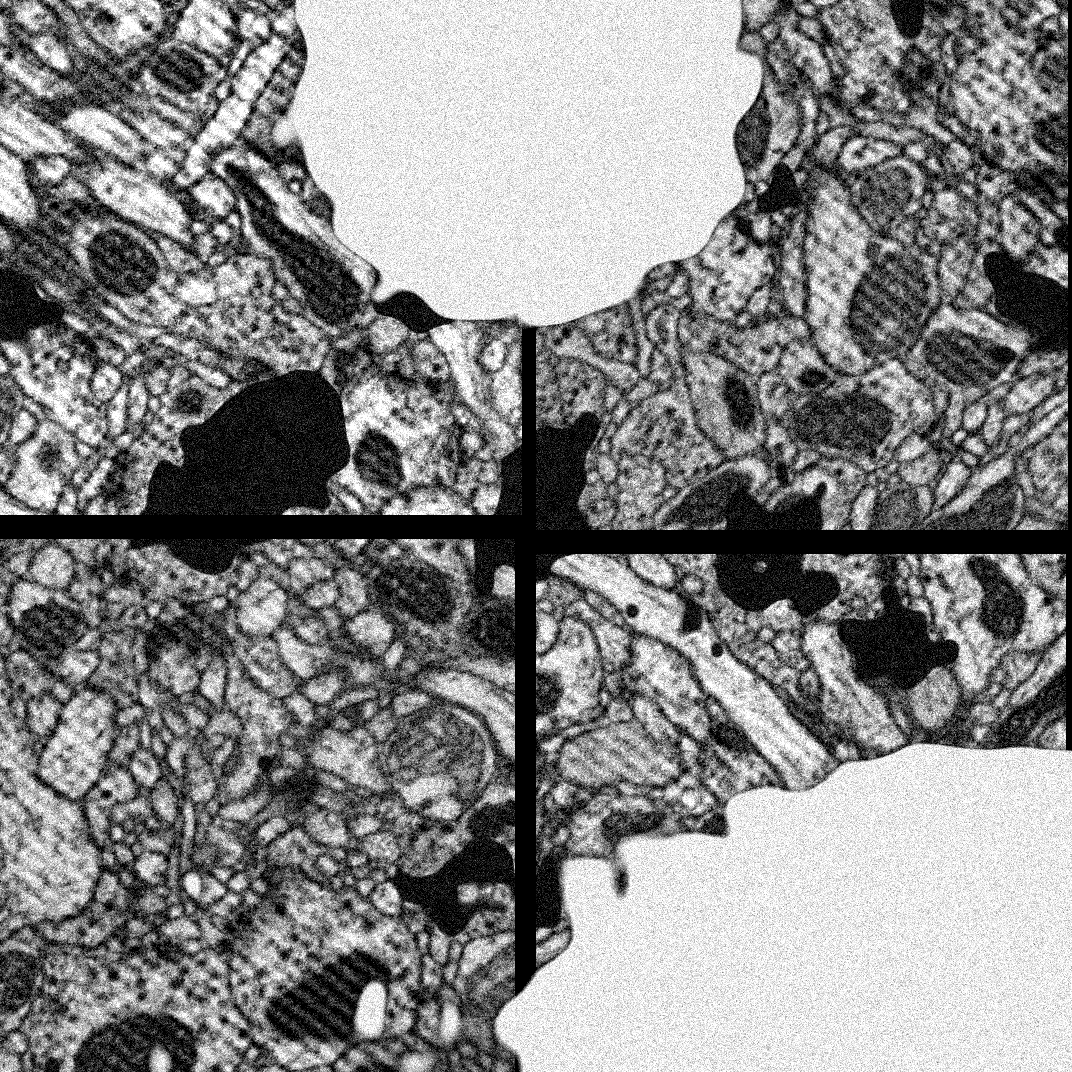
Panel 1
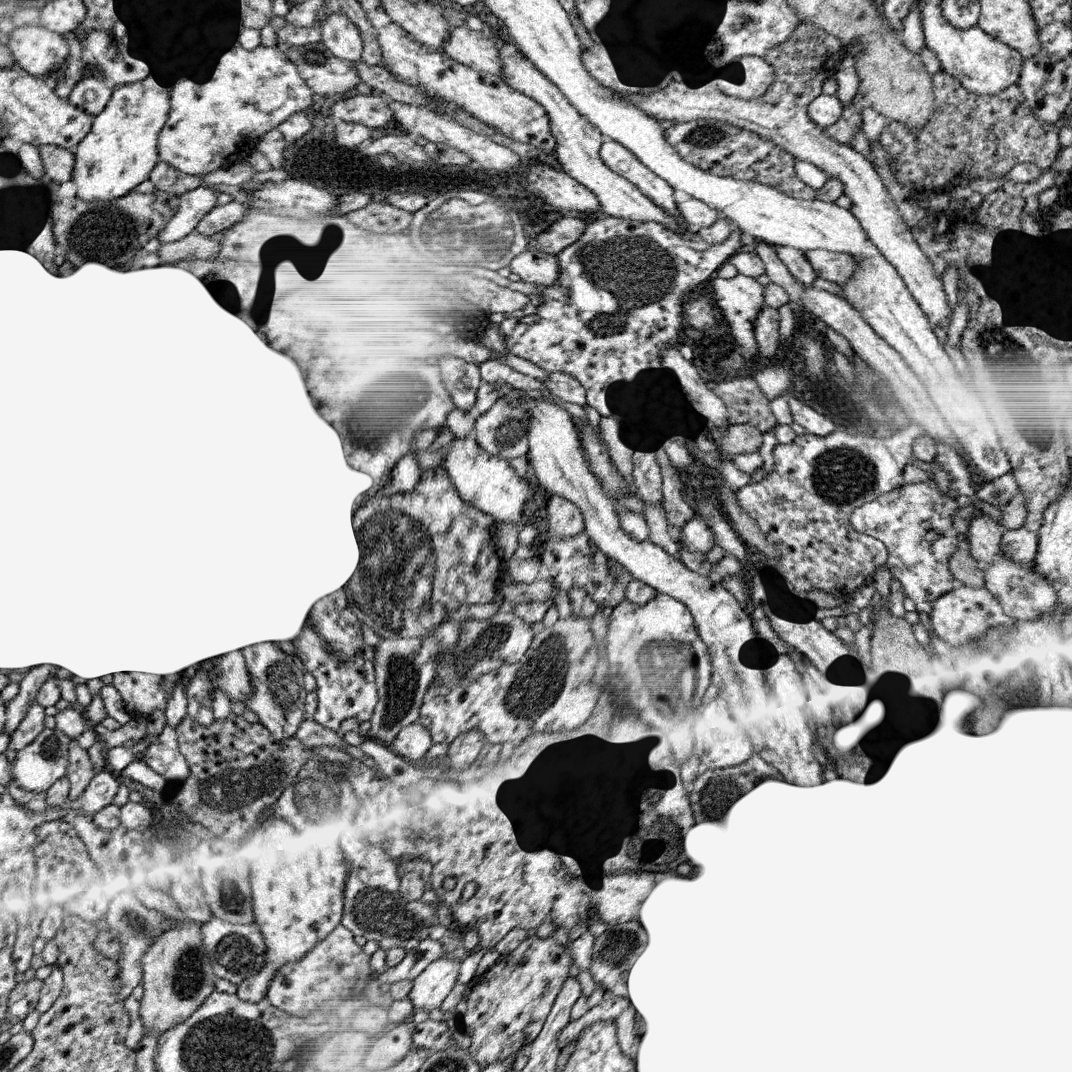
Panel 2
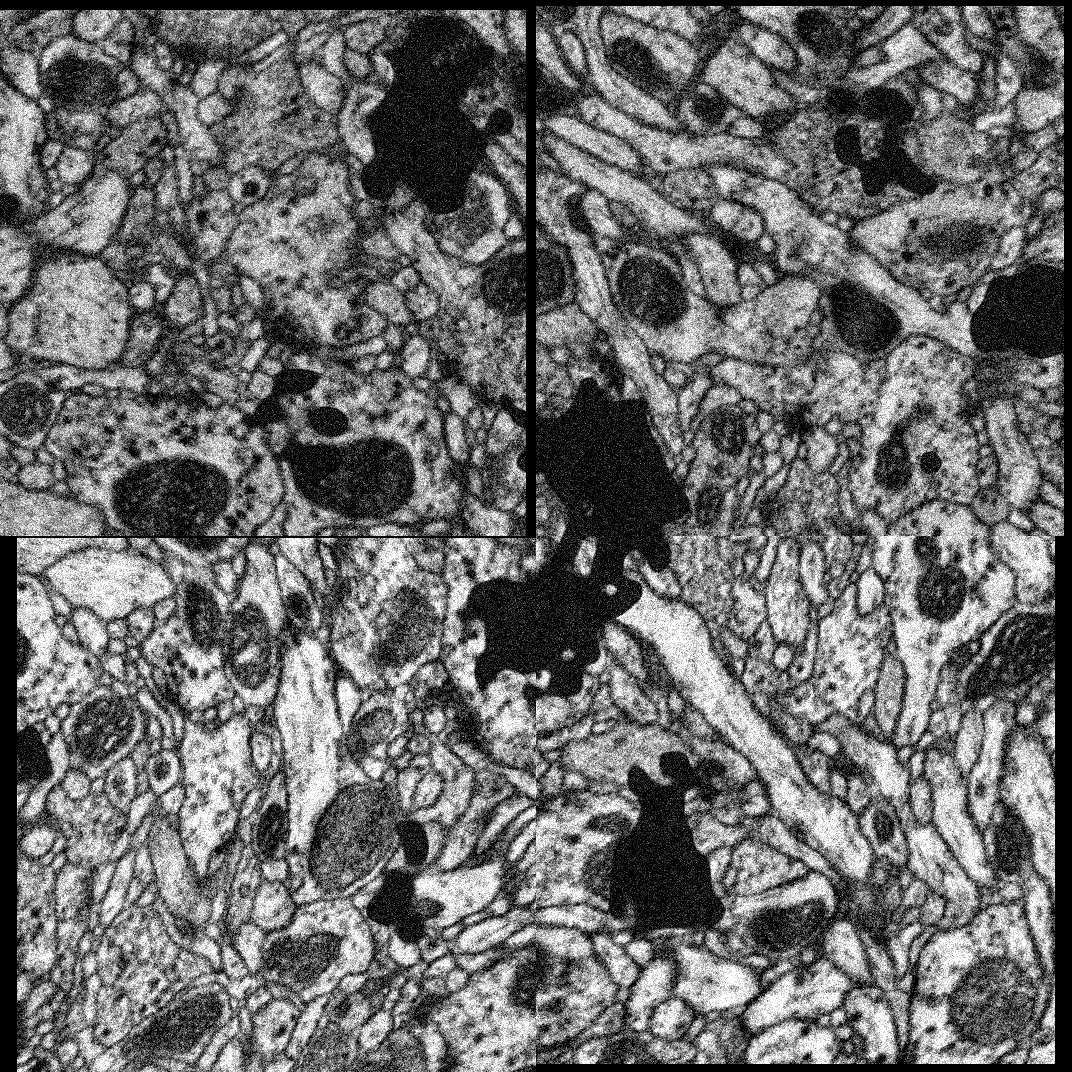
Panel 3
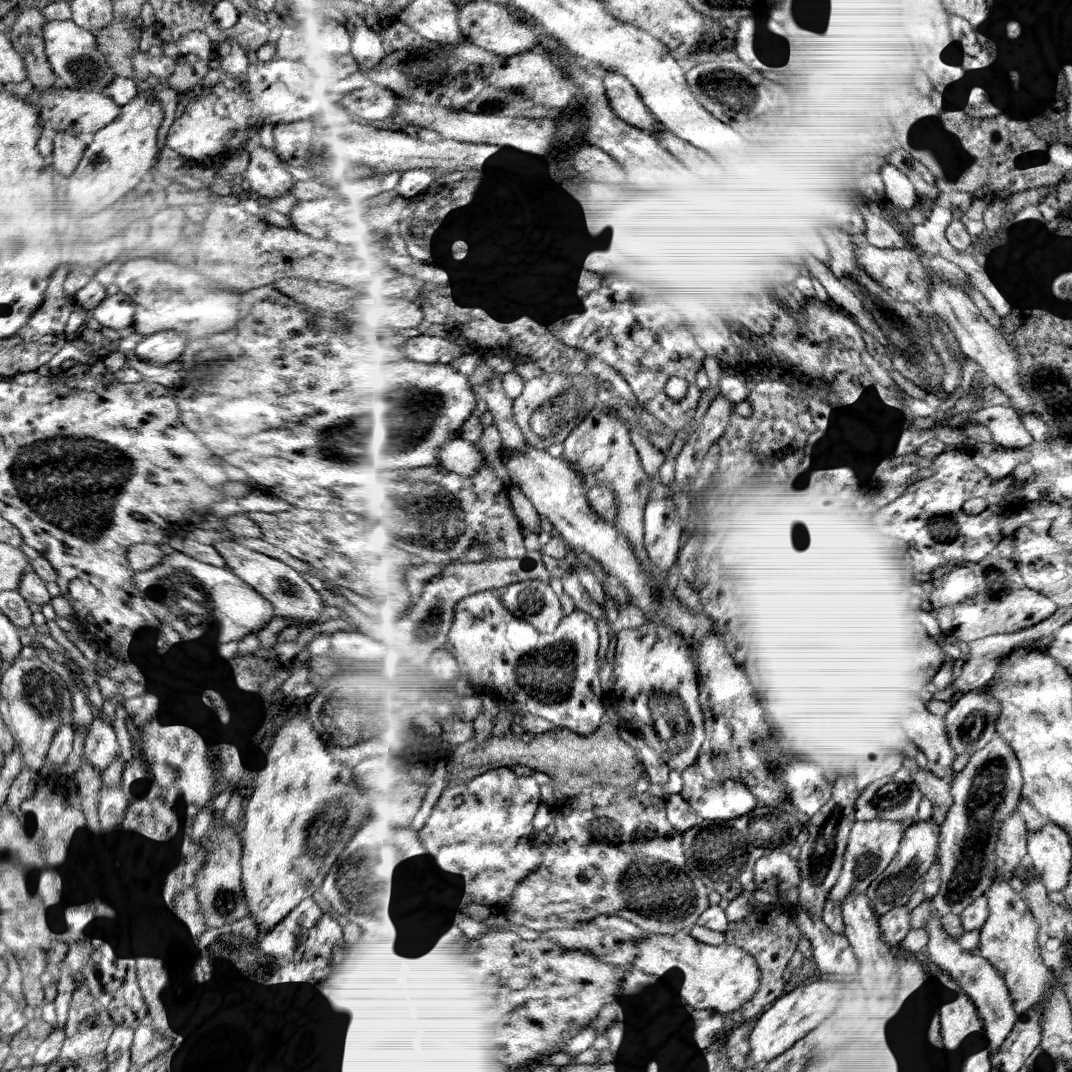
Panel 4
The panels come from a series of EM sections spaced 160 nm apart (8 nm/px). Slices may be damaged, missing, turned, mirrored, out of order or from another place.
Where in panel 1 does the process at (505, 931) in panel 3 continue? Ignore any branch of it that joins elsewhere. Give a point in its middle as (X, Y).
(1032, 391)

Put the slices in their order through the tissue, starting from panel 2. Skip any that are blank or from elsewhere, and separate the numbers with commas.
2, 4, 1, 3

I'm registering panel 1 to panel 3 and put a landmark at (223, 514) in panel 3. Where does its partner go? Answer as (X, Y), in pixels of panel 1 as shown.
(190, 1071)

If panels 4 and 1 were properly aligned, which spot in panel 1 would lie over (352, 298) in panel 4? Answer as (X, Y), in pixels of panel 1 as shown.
(332, 824)

